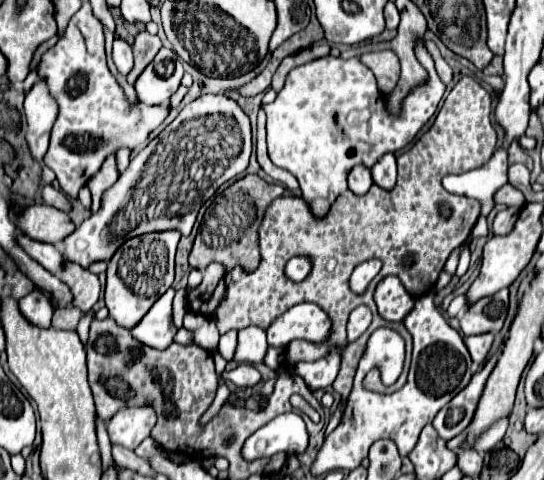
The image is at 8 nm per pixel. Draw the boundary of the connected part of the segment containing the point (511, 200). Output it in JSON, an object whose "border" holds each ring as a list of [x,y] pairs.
{"border":[[[505,184],[499,192],[495,192],[495,204],[505,204],[505,206],[523,206],[525,198],[522,192],[515,190],[511,184]]]}

